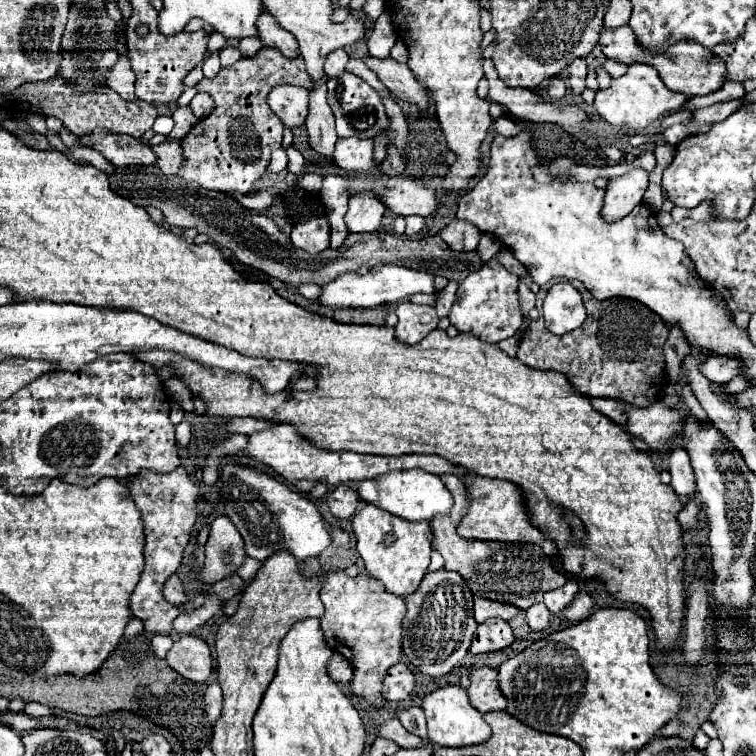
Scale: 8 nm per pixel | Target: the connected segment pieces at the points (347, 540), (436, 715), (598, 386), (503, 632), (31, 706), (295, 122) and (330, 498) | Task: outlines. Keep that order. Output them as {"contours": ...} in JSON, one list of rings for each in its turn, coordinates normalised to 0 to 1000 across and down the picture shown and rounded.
{"contours":[[[[433,696],[435,704],[440,706],[440,720],[422,735],[425,743],[430,743],[430,749],[435,749],[435,754],[456,754],[462,749],[467,749],[472,743],[472,728],[470,722],[464,722],[464,709],[456,706],[448,698]]],[[[607,905],[573,913],[560,923],[557,937],[565,947],[565,976],[575,987],[607,989],[607,987],[626,987],[647,979],[647,958],[639,952],[639,947],[631,939],[626,939],[626,934],[620,934],[618,915]]],[[[829,394],[803,397],[792,413],[798,418],[776,418],[766,437],[745,444],[731,444],[716,421],[700,426],[684,474],[710,489],[750,495],[758,511],[779,526],[819,526],[843,540],[866,534],[880,511],[877,455],[885,434],[856,405]]],[[[649,817],[639,825],[634,825],[631,839],[623,849],[620,862],[623,865],[642,865],[642,862],[655,862],[655,860],[665,860],[673,852],[681,849],[679,833],[668,820],[660,817]]],[[[36,929],[33,937],[30,937],[30,942],[38,944],[38,947],[65,947],[70,939],[62,937],[62,934],[57,934],[57,931],[49,931],[49,929]]],[[[366,114],[353,130],[358,146],[372,156],[380,169],[403,164],[409,151],[409,122],[396,114]]],[[[446,643],[433,653],[433,667],[435,667],[435,677],[448,685],[448,688],[459,688],[470,680],[472,667],[475,667],[475,656],[470,648],[459,646],[459,643]]]]}

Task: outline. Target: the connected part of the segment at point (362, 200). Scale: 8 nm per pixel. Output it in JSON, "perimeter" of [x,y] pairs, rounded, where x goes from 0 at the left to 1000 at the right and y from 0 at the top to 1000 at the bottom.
{"perimeter":[[[472,257],[462,262],[462,278],[456,296],[462,307],[499,307],[504,299],[509,272],[493,262],[493,257]]]}

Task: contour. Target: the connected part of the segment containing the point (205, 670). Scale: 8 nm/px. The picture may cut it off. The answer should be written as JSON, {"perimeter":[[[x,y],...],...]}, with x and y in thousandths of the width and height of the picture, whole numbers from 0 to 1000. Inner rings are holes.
{"perimeter":[[[239,841],[237,847],[231,847],[218,873],[231,889],[263,905],[276,899],[276,892],[282,884],[279,860],[261,841]]]}

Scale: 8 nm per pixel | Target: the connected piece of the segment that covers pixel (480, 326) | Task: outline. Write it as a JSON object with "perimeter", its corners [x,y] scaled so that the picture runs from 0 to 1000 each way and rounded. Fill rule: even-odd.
{"perimeter":[[[655,341],[644,347],[636,357],[620,362],[604,381],[604,397],[597,407],[594,423],[607,439],[623,439],[642,452],[657,455],[687,439],[692,429],[692,415],[684,397],[687,368],[671,360]]]}

